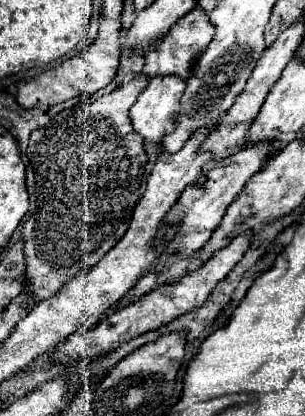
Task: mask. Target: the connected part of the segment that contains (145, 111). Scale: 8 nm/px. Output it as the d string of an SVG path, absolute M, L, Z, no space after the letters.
M156 74L148 78L148 86L140 92L136 104L130 108L130 118L144 140L160 144L162 136L168 130L174 130L176 124L172 116L180 108L180 98L184 94L186 82L180 82L172 74Z

